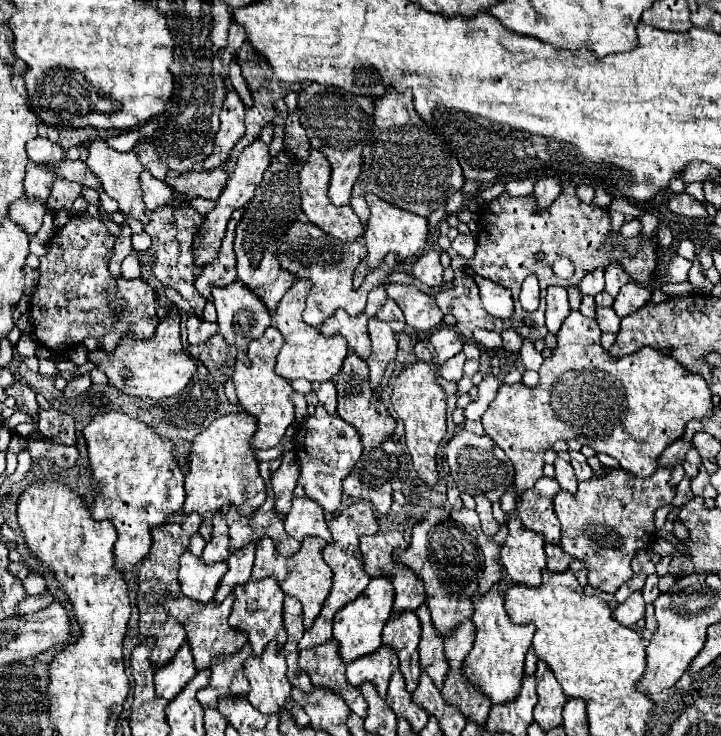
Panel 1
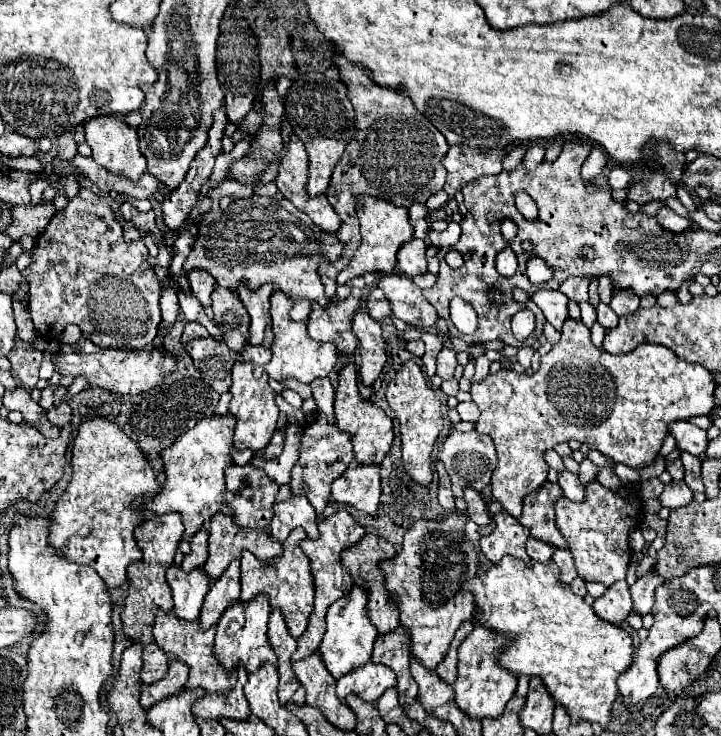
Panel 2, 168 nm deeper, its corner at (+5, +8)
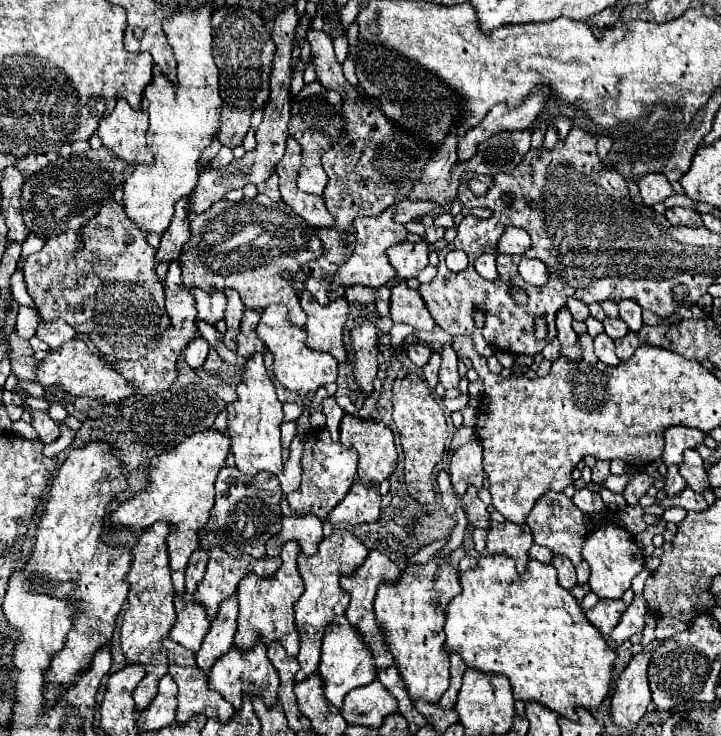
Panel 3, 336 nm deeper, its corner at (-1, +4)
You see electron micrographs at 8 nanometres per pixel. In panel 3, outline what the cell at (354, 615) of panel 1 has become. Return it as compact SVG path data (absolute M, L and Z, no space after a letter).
M345 615L335 617L333 623L327 627L327 635L323 637L323 645L321 645L319 675L323 677L327 699L339 709L341 709L343 697L347 695L349 689L355 689L355 687L361 687L365 683L371 683L377 677L373 653L367 647L367 641L363 639L363 635L359 635L359 631L355 631L355 627L351 627L351 623L347 621Z

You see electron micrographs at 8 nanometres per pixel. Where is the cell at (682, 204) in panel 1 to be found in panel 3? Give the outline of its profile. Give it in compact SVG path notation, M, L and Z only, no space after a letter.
M649 173L639 179L639 189L641 189L641 199L645 205L655 205L663 203L667 197L671 197L675 191L667 177L663 173Z

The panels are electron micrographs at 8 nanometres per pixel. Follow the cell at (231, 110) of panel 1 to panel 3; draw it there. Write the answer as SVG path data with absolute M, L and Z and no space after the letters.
M189 197L179 199L179 203L175 203L175 215L171 225L167 227L167 231L161 237L161 245L155 253L157 261L177 261L181 255L181 247L191 239L189 235Z

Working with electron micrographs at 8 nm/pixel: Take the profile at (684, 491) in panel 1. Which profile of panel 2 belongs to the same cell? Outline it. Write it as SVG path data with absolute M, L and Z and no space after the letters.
M671 481L665 485L659 501L663 503L663 507L669 507L669 509L685 507L693 501L693 491L689 491L689 487L683 481Z

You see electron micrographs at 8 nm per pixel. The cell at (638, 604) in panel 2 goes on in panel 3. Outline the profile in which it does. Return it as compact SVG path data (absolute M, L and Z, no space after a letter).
M635 595L633 603L627 607L627 611L621 615L617 627L609 635L609 643L613 647L619 647L633 633L641 633L643 631L643 625L645 625L643 623L645 613L647 613L647 601L645 601L645 597L643 595Z

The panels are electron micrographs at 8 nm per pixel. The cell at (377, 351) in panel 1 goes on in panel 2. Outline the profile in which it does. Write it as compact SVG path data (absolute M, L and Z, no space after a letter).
M359 311L355 315L353 333L359 339L357 353L361 357L361 363L359 363L361 383L369 387L379 377L381 367L385 365L385 359L387 359L385 341L381 337L381 325L369 313Z

